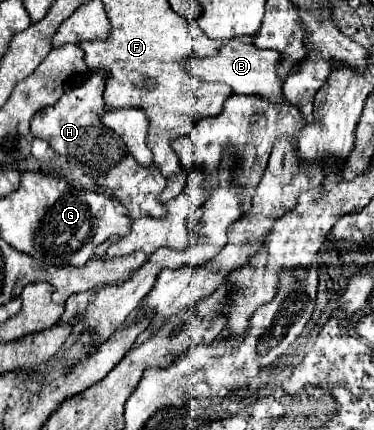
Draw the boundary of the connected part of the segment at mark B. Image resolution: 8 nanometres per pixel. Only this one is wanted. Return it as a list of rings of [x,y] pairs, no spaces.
[[[230,39],[224,41],[220,55],[208,57],[208,59],[198,59],[192,57],[192,61],[186,63],[188,73],[202,77],[202,81],[222,81],[234,89],[238,95],[254,95],[260,97],[268,103],[288,103],[288,99],[282,93],[282,77],[278,75],[278,67],[282,65],[282,53],[276,51],[262,51],[256,49],[250,43],[244,43],[242,39]]]

